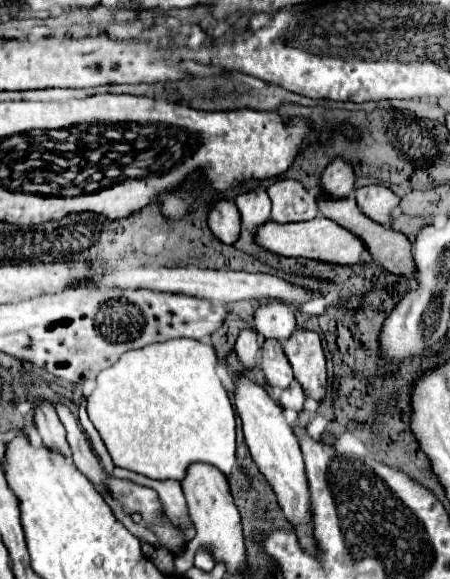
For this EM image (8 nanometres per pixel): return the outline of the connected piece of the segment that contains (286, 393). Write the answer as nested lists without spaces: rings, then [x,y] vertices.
[[[294,381],[288,389],[284,389],[282,391],[282,395],[280,395],[280,405],[284,407],[284,409],[294,409],[294,411],[300,411],[302,409],[302,403],[304,403],[304,391],[302,391],[302,387]]]

